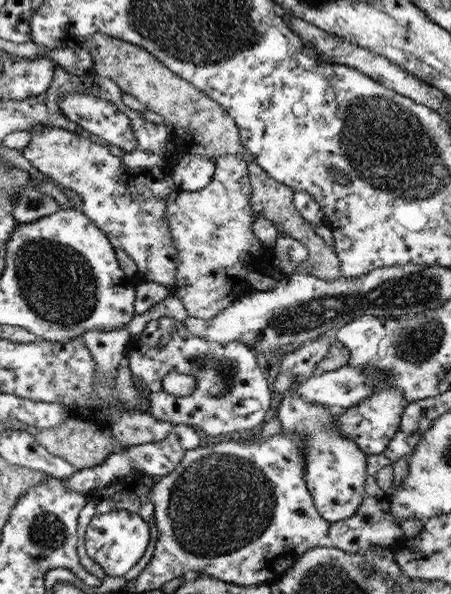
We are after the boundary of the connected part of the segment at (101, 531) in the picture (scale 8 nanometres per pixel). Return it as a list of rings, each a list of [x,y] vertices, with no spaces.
[[[109,511],[93,516],[86,528],[85,547],[91,559],[94,559],[109,576],[122,576],[137,565],[145,549],[151,542],[151,527],[139,514],[131,511]]]

